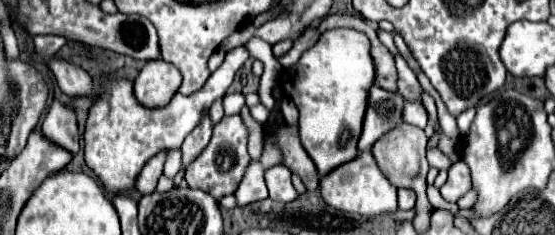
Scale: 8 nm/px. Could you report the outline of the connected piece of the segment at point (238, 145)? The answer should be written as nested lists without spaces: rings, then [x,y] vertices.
[[[239,115],[233,117],[223,117],[215,127],[213,127],[213,137],[209,145],[199,153],[195,161],[191,161],[185,169],[185,181],[191,189],[201,189],[213,195],[215,199],[221,199],[225,195],[231,195],[237,185],[241,183],[251,157],[247,151],[247,141],[249,141],[249,129],[245,127],[243,119]]]

